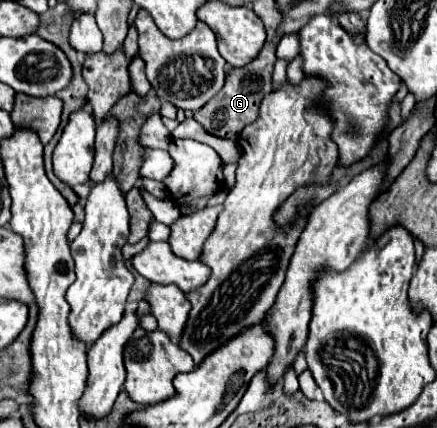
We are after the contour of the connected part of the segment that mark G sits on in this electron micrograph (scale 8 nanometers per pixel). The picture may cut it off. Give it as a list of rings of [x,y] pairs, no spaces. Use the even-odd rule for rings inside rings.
[[[266,43],[264,49],[260,51],[260,55],[252,63],[238,67],[238,69],[230,69],[224,89],[216,97],[212,97],[212,101],[208,101],[200,111],[196,111],[194,119],[198,123],[202,123],[202,127],[208,133],[236,141],[236,137],[240,137],[242,129],[246,125],[250,125],[252,121],[256,121],[256,117],[260,115],[260,101],[268,93],[272,93],[274,63],[276,63],[276,49],[270,43]]]

